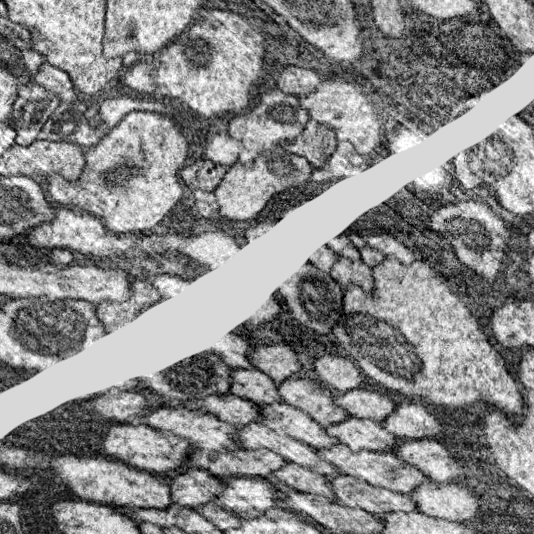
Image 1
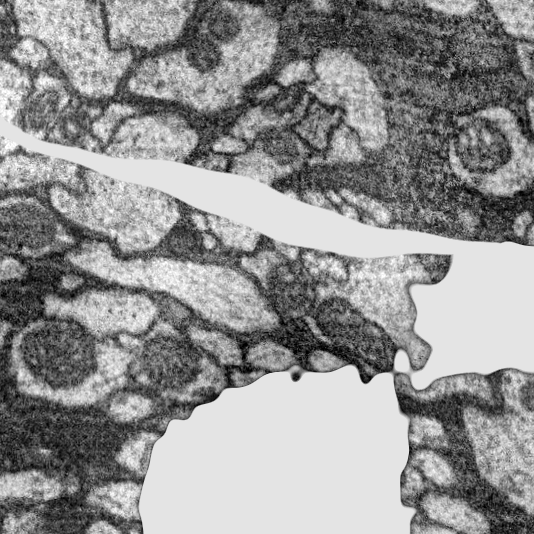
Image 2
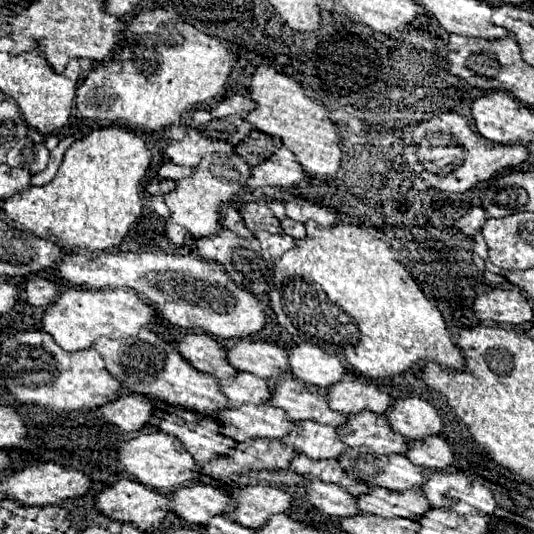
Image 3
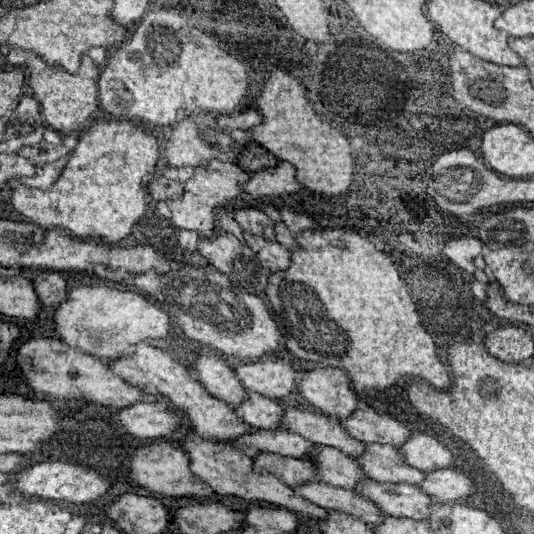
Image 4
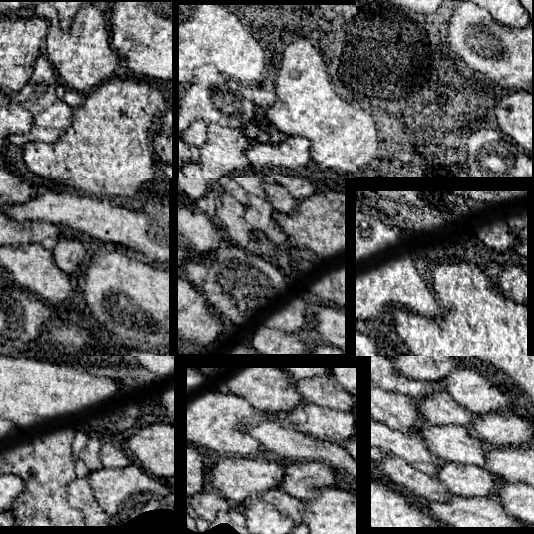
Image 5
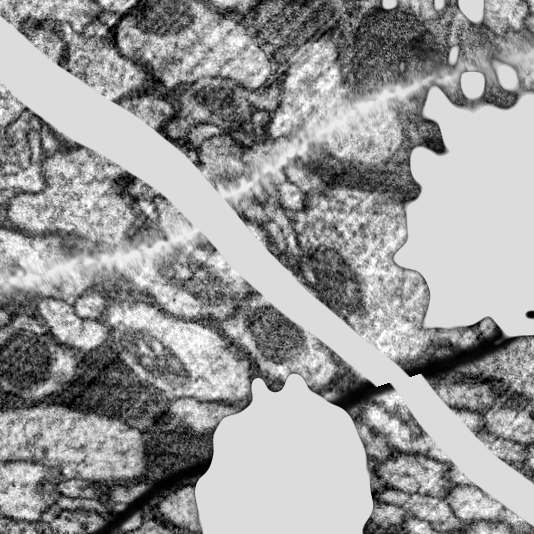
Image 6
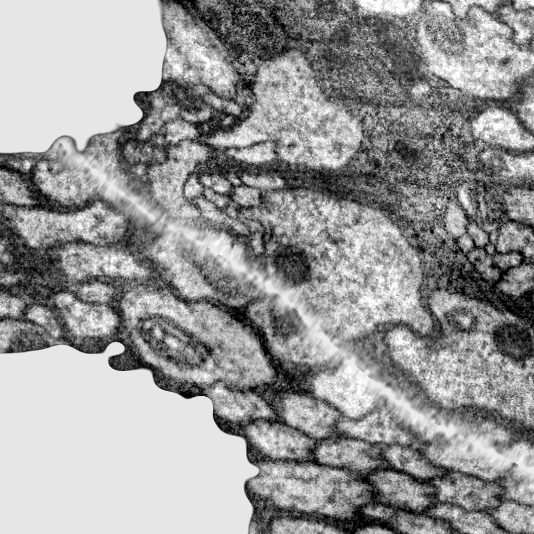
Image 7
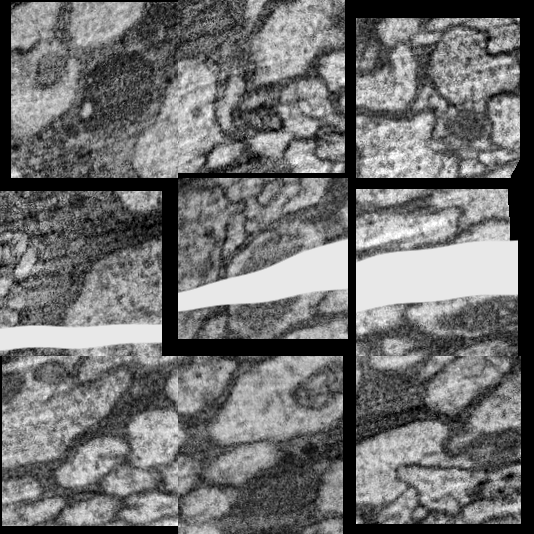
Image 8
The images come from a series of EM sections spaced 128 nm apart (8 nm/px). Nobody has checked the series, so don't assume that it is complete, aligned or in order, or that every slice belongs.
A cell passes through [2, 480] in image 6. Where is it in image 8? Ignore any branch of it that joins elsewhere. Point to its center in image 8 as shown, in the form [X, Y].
[449, 490]

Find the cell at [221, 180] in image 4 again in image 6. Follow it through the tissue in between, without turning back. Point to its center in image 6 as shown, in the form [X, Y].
[224, 156]

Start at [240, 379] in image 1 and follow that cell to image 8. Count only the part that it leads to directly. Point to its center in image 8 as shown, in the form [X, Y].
[126, 479]

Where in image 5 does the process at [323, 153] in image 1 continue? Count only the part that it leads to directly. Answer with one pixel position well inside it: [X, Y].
[262, 131]

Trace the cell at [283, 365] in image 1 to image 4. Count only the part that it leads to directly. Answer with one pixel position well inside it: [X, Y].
[275, 380]

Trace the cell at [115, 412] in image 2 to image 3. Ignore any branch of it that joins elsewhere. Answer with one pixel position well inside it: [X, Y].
[130, 413]

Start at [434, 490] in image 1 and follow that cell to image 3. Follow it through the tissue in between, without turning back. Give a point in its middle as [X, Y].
[457, 491]

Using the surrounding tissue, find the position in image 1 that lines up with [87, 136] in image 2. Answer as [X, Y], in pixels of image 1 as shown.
[79, 135]

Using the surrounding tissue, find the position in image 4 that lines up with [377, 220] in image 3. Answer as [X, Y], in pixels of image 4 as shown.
[387, 241]

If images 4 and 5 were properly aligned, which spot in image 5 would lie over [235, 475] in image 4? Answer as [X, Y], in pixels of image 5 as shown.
[254, 417]

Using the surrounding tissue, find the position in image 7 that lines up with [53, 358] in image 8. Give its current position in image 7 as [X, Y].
[446, 306]

